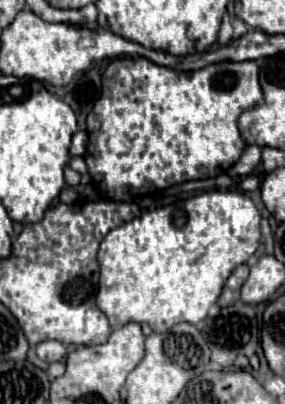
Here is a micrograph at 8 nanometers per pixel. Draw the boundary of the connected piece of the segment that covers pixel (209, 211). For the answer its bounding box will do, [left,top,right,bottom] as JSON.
[98,192,260,332]

